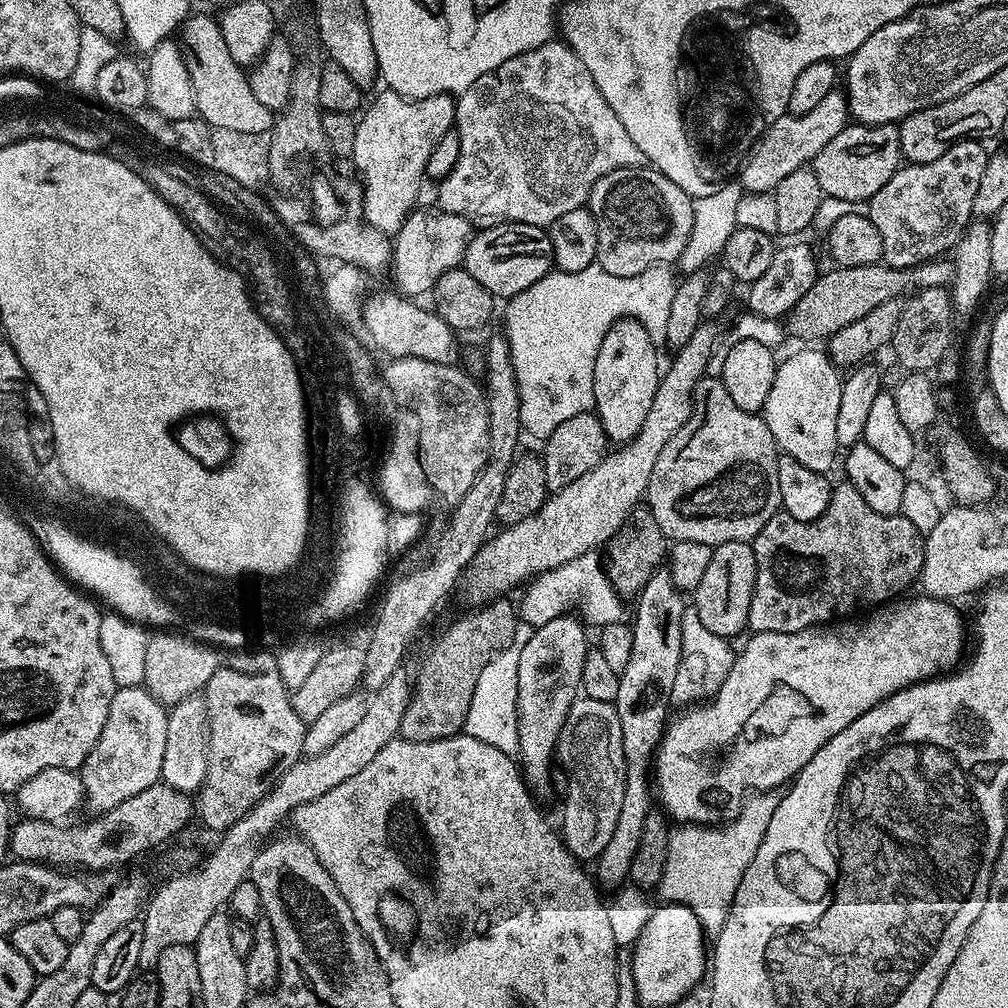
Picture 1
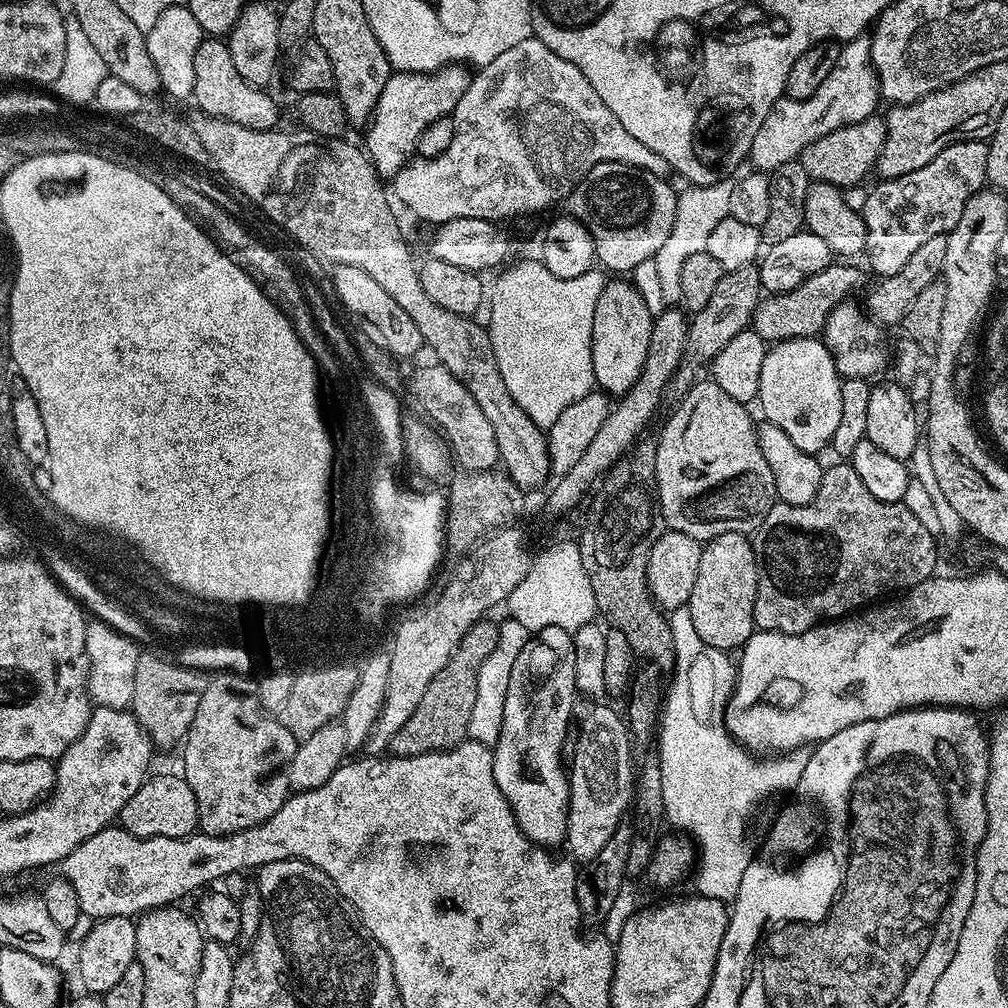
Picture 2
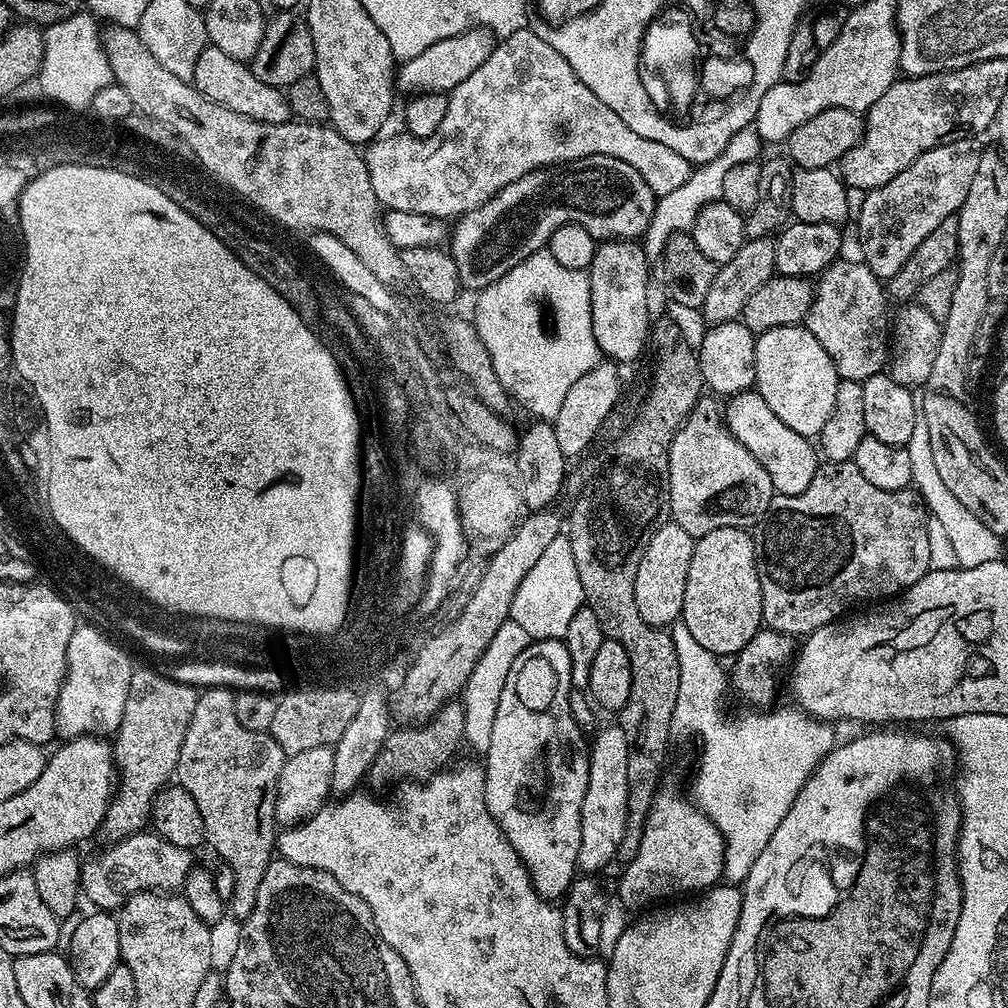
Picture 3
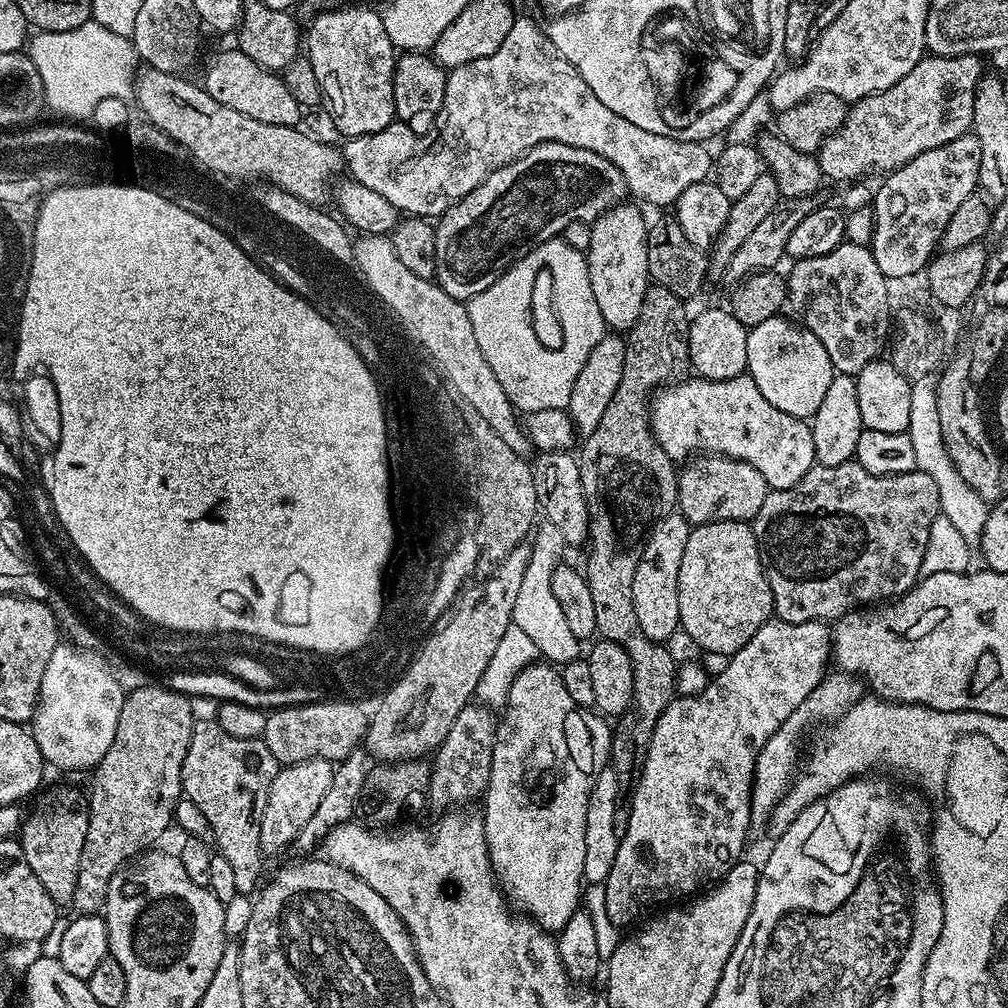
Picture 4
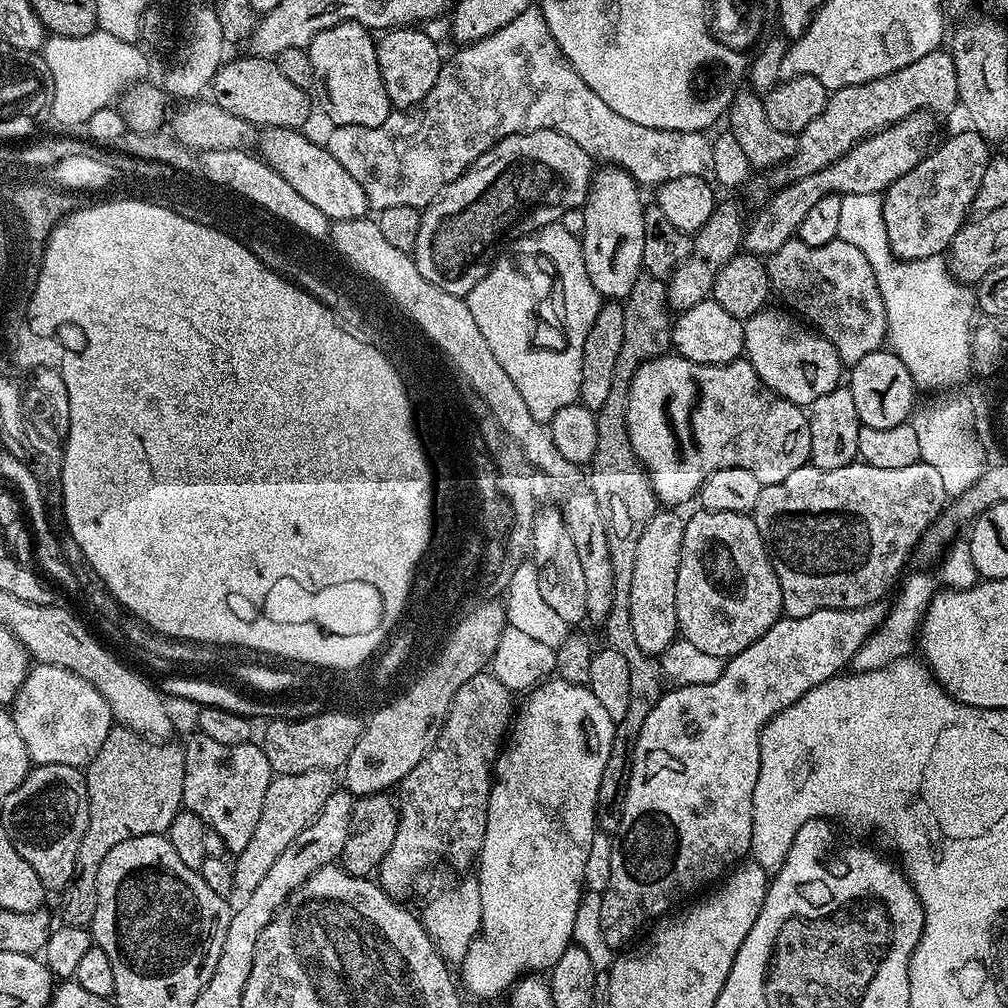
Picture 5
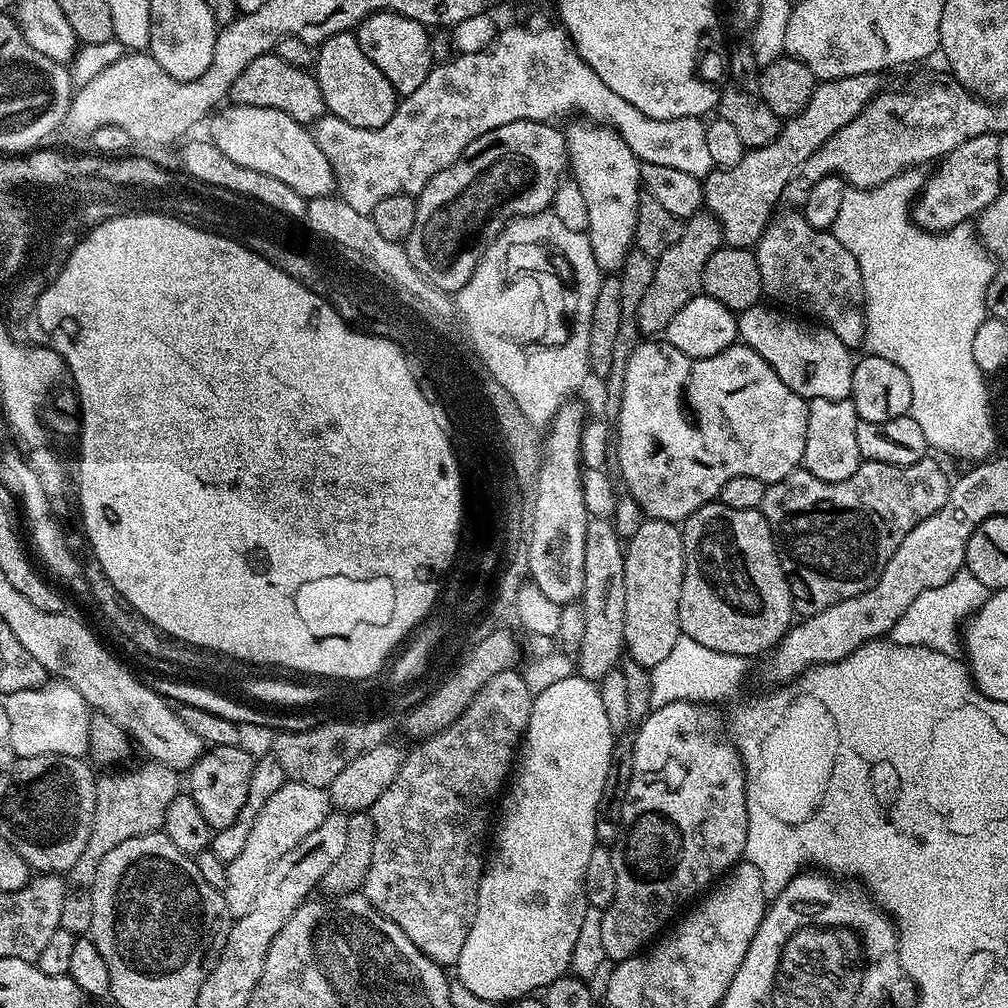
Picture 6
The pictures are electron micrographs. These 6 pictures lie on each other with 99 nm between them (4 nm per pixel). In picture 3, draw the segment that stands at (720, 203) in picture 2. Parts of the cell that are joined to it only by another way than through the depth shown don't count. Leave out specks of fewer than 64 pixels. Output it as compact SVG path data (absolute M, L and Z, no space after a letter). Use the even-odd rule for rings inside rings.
M749 126L738 130L738 134L734 134L734 138L730 138L726 150L722 150L722 154L718 158L699 165L692 171L690 178L686 182L682 182L682 186L678 186L678 190L670 190L670 194L657 199L654 214L650 218L650 226L644 231L642 237L644 254L649 261L659 261L668 239L679 232L688 232L696 213L710 201L720 199L722 178L726 178L726 170L732 170L734 166L738 166L742 162L759 161L761 159L760 148L762 149L762 141L756 133L755 127Z

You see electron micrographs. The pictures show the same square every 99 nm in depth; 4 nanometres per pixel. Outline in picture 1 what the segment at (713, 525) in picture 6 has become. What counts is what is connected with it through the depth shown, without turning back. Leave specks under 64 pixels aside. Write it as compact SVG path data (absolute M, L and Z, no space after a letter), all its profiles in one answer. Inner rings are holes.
M747 540L722 542L712 549L712 557L704 571L702 582L698 582L694 593L694 607L702 626L725 638L733 638L748 628L750 602L754 594L756 563L754 550Z

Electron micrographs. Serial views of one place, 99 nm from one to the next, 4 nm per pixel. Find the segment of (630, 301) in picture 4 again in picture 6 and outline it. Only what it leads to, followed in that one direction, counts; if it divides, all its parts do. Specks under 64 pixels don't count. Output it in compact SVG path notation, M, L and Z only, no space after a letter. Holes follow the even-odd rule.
M587 118L573 120L576 121L566 128L568 166L571 179L576 180L582 189L590 213L588 241L592 243L601 273L616 274L624 265L636 238L637 202L642 191L641 161L612 128Z

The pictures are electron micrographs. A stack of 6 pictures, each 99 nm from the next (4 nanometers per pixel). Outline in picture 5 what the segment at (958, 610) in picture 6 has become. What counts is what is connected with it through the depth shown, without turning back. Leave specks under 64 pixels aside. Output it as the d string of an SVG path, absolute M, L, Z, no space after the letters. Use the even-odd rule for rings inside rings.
M960 538L955 541L945 551L942 559L939 561L937 570L933 576L927 576L924 572L916 572L908 581L905 579L899 590L895 593L896 601L885 611L884 620L876 631L868 637L868 641L864 643L858 650L858 654L854 654L850 668L854 672L869 672L876 670L882 666L886 666L892 660L898 660L909 655L908 652L918 640L918 633L921 624L924 622L924 611L928 609L928 604L932 601L933 596L941 589L950 588L969 588L978 582L976 571L974 570L974 558L970 558L970 546L967 539Z

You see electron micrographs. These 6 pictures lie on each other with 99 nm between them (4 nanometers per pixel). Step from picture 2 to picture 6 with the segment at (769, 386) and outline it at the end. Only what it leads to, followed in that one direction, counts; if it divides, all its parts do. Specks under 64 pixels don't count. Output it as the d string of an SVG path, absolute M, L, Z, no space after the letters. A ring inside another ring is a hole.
M758 303L739 313L736 321L739 339L762 354L762 358L774 366L774 374L778 374L778 378L782 378L794 394L803 396L807 401L818 398L849 399L856 369L853 349L844 345L842 338L838 338L838 334L829 328L815 322L805 322L776 306L767 308L766 304Z

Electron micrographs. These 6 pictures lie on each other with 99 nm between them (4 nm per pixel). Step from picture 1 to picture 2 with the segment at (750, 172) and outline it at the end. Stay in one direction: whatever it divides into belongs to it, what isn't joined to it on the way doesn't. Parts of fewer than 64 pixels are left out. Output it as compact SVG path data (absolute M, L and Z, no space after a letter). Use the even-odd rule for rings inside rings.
M867 35L856 36L841 47L838 58L834 62L834 70L826 74L822 86L810 94L805 100L777 100L762 126L758 126L758 134L754 134L754 142L750 153L750 164L753 169L770 174L778 166L797 159L802 150L822 134L836 130L847 124L857 124L877 111L876 100L879 99L876 83L876 71L872 68L872 41Z

